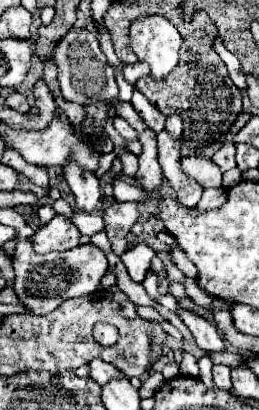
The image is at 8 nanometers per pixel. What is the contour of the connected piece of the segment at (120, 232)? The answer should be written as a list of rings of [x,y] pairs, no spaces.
[[[114,203],[104,211],[104,223],[106,223],[106,235],[112,243],[112,249],[116,255],[122,255],[128,245],[126,245],[126,235],[130,233],[132,225],[140,219],[140,209],[138,203]]]

